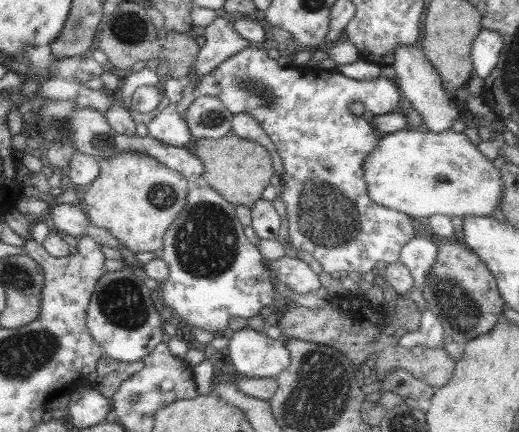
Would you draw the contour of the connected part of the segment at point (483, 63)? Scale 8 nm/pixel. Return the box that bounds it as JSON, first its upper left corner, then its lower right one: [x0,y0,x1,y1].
[469,29,503,78]

